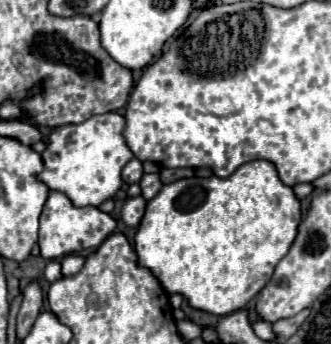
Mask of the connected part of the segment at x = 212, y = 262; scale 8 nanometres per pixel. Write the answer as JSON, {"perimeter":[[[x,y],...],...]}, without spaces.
{"perimeter":[[[252,161],[252,163],[246,163],[242,167],[238,167],[230,177],[226,179],[220,179],[220,177],[208,177],[208,179],[200,179],[200,177],[192,177],[192,179],[178,179],[174,183],[168,183],[160,189],[158,197],[150,199],[148,201],[148,207],[146,207],[146,213],[138,225],[138,231],[136,231],[136,237],[134,237],[134,251],[138,255],[138,265],[150,269],[154,273],[154,277],[160,281],[160,285],[164,287],[166,293],[170,295],[182,295],[194,309],[200,309],[200,311],[206,311],[206,313],[212,313],[212,315],[230,315],[234,311],[240,311],[242,307],[246,307],[258,293],[260,289],[270,281],[272,273],[274,273],[274,267],[278,265],[278,261],[288,253],[294,237],[296,237],[296,227],[302,219],[302,213],[300,213],[300,201],[294,197],[292,189],[286,187],[280,179],[278,179],[278,173],[274,169],[272,163],[268,161]]]}

